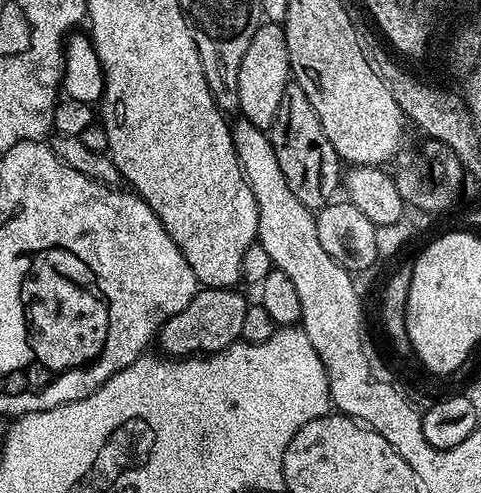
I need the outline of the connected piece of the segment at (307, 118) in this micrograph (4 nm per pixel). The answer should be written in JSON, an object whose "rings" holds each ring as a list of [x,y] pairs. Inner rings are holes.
{"rings":[[[294,81],[287,84],[285,94],[281,96],[281,109],[277,109],[277,117],[271,130],[271,144],[277,153],[277,165],[281,165],[281,173],[285,173],[285,181],[289,181],[289,189],[301,200],[301,205],[318,209],[336,198],[335,190],[341,187],[341,160],[333,145],[329,145],[329,137],[325,137],[325,129],[321,129],[321,121],[317,117],[317,109],[309,105],[309,97],[305,97],[305,89]]]}

